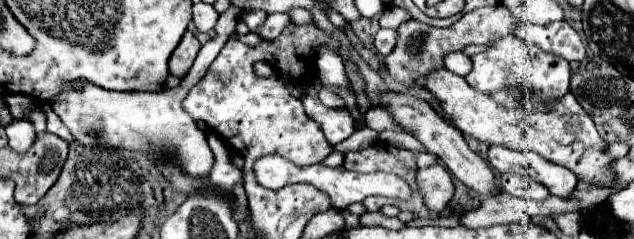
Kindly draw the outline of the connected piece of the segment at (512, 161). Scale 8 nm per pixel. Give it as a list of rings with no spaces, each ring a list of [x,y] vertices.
[[[491,145],[489,147],[489,163],[501,171],[501,173],[517,173],[517,175],[527,175],[535,179],[537,183],[545,185],[551,195],[569,199],[575,191],[577,177],[573,171],[549,163],[537,153],[527,153],[527,151],[513,151],[505,147]]]

